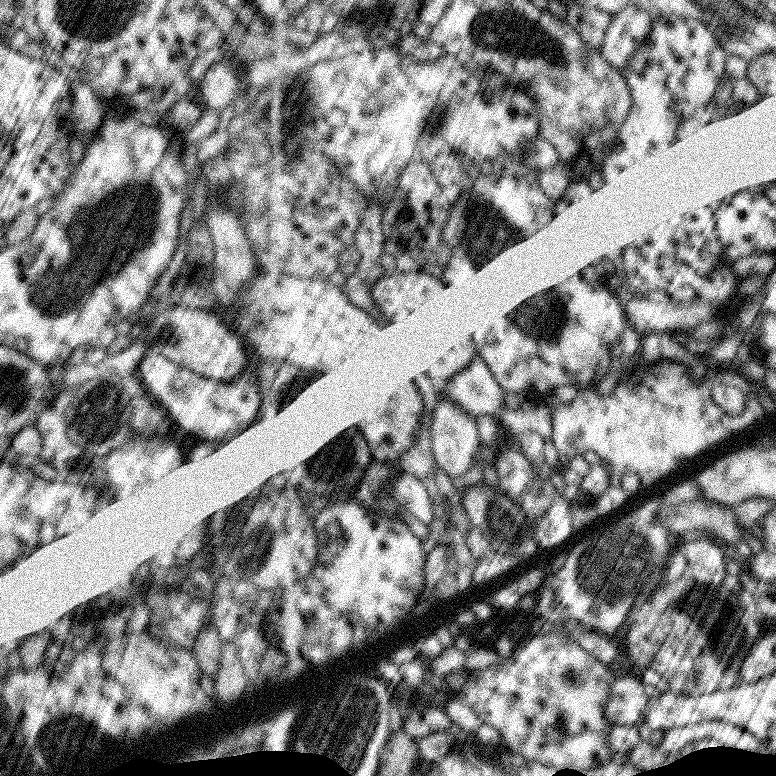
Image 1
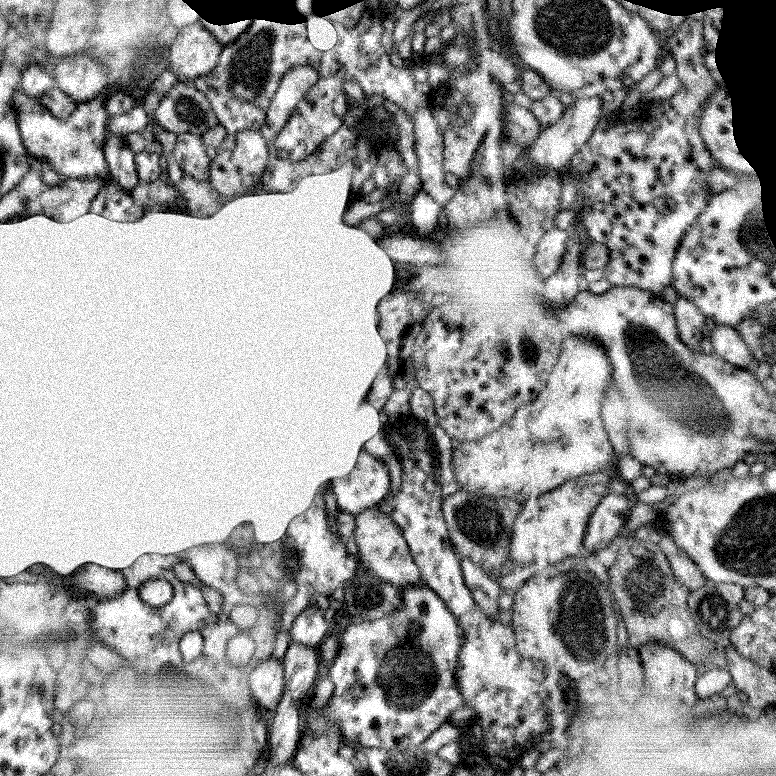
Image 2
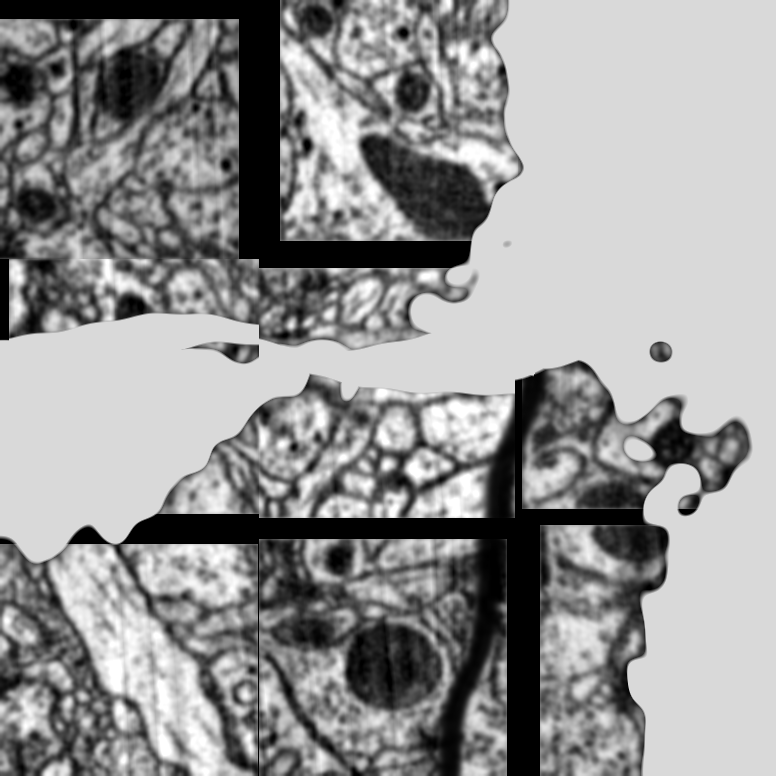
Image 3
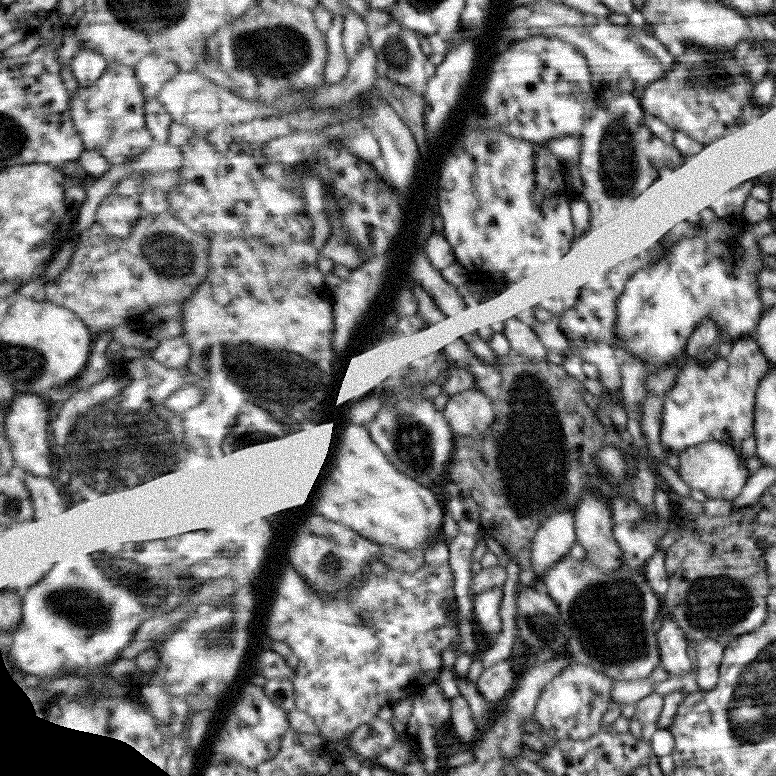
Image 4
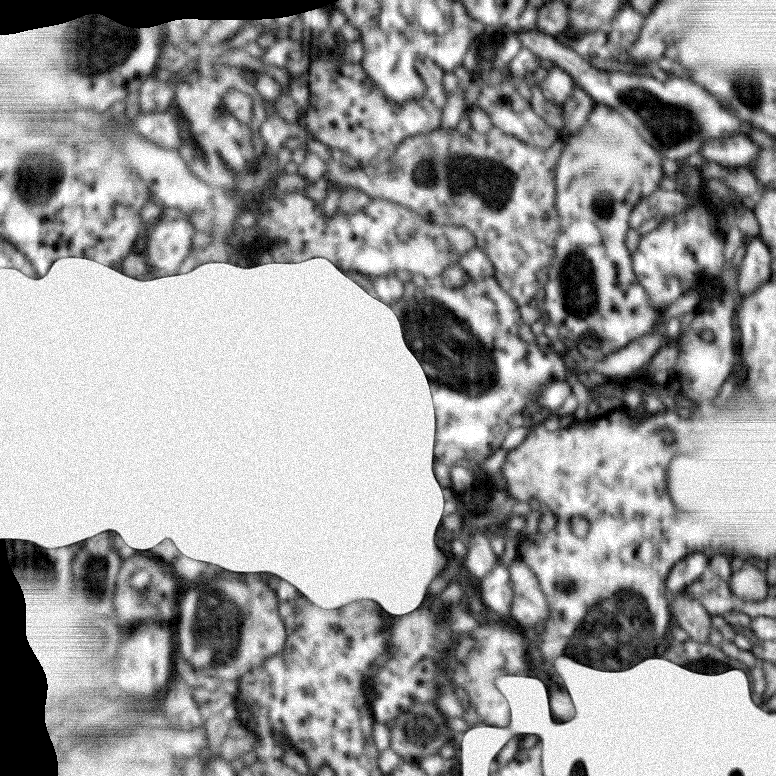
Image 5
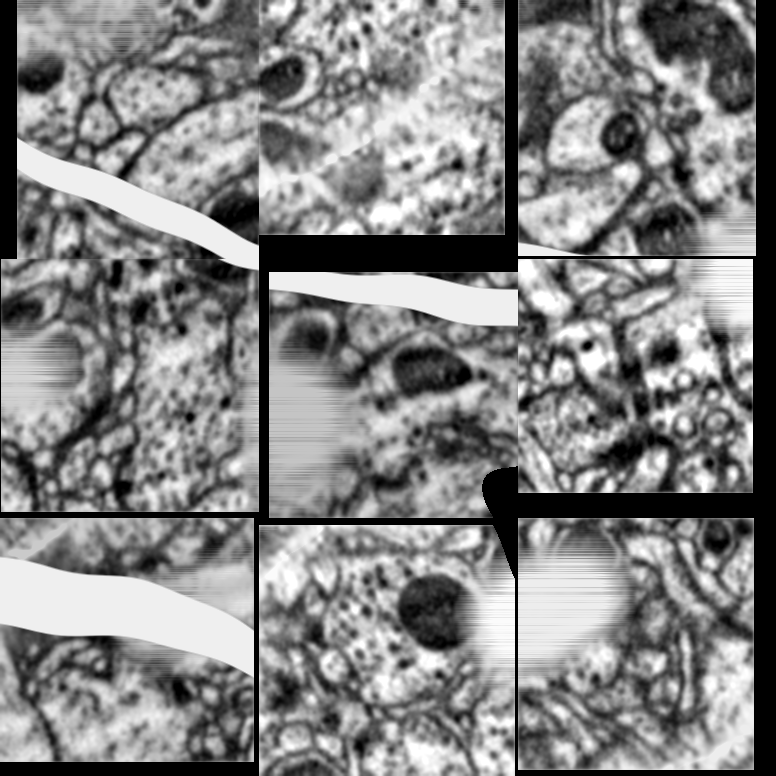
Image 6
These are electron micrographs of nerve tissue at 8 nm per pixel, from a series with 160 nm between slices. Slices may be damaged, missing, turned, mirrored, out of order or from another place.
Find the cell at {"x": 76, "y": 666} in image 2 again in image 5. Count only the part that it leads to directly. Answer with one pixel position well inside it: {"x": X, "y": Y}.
{"x": 750, "y": 584}

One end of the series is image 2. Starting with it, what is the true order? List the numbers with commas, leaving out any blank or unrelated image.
2, 5, 1, 6, 3, 4

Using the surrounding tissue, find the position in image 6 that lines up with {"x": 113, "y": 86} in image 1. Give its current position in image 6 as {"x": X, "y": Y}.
{"x": 420, "y": 694}

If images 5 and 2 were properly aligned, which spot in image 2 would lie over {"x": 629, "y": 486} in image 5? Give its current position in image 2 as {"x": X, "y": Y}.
{"x": 153, "y": 575}

